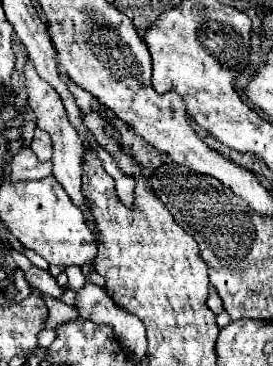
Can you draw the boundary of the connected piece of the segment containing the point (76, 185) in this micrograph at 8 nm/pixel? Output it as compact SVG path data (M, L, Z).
M28 63L26 69L26 89L28 89L28 105L30 109L34 111L34 115L38 117L36 125L40 129L44 129L46 133L50 133L52 137L52 145L54 145L54 155L52 155L52 163L54 163L54 177L58 179L58 183L66 189L68 197L74 201L74 205L78 205L78 209L84 213L84 219L92 231L94 237L98 237L98 231L96 231L96 223L94 223L94 215L92 215L92 209L86 205L86 197L82 195L82 163L84 163L84 153L86 153L86 147L84 147L84 141L80 139L80 135L76 133L76 129L70 125L68 117L66 117L66 109L62 105L62 99L60 95L52 89L50 83L46 83L44 79L38 77L38 73L34 71L34 67Z

